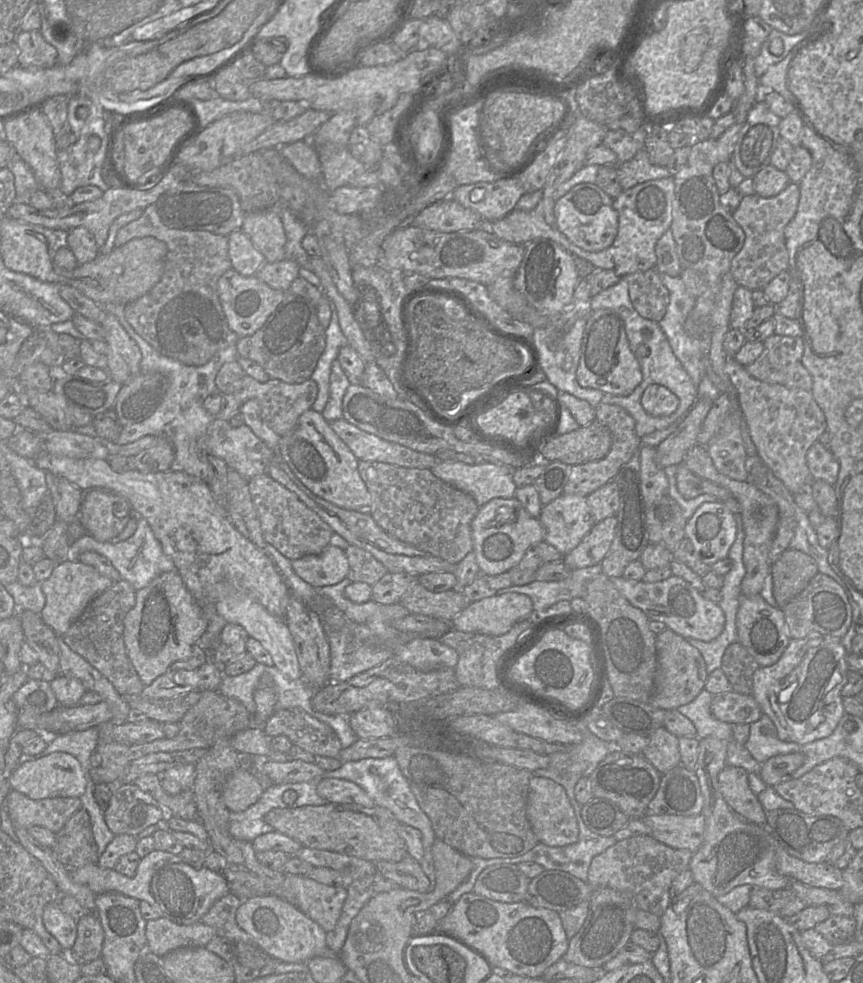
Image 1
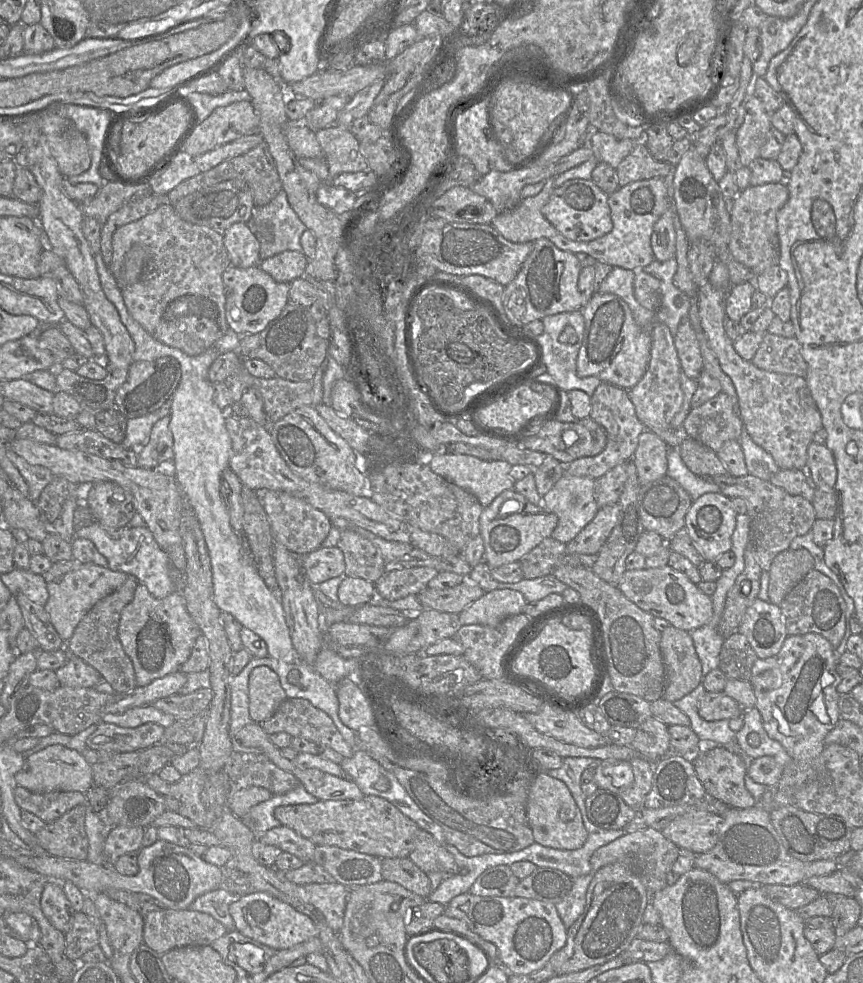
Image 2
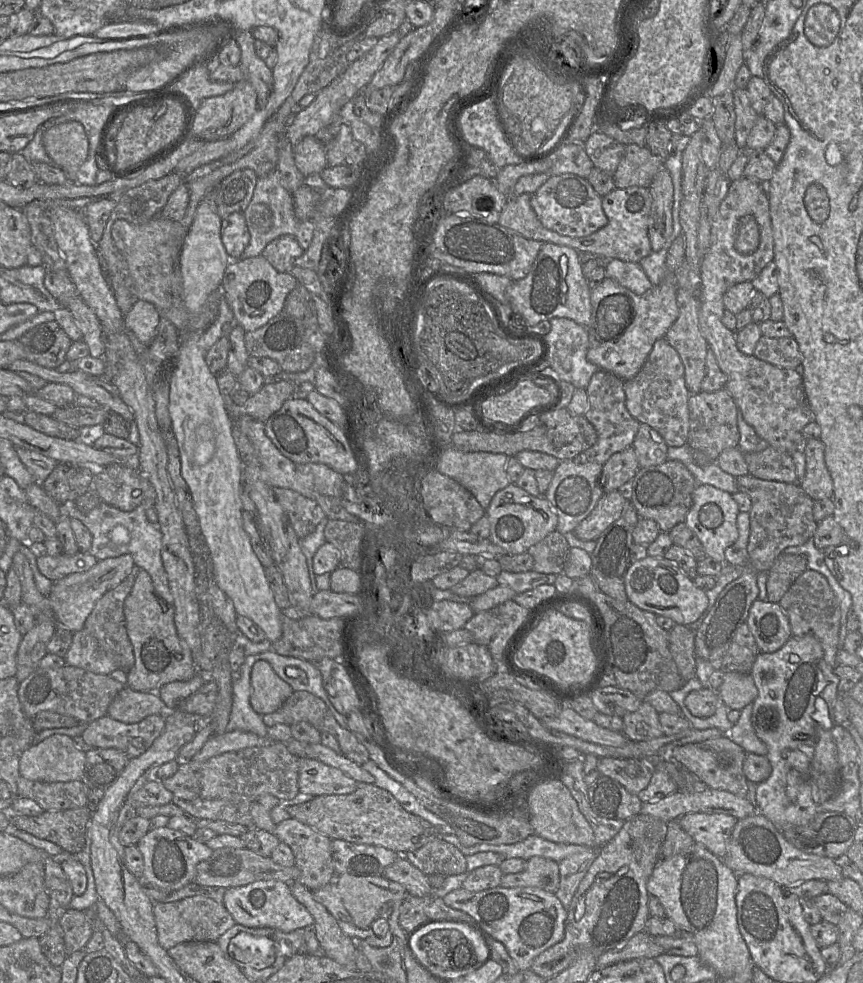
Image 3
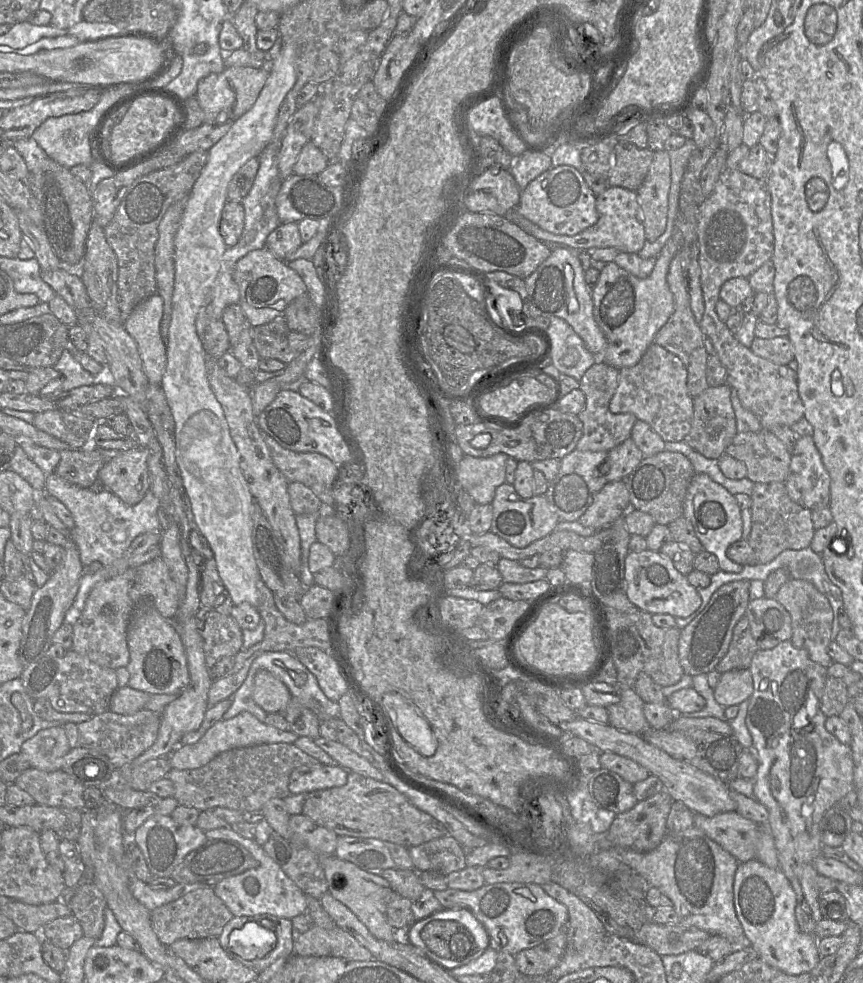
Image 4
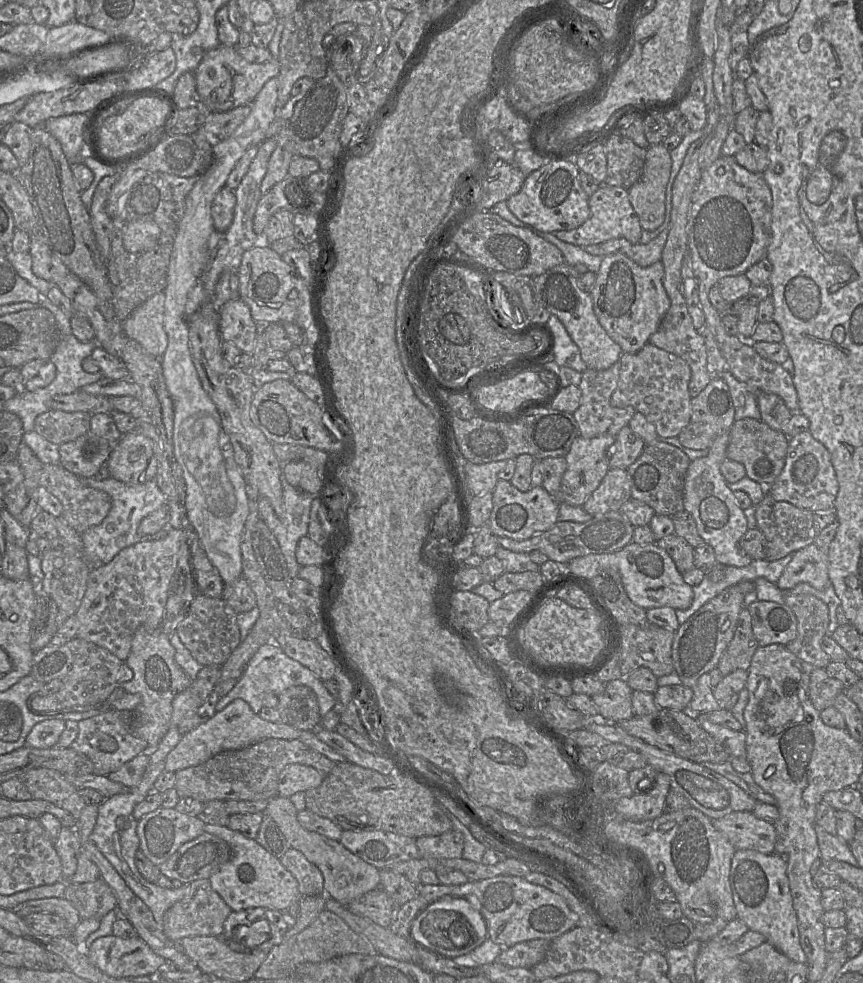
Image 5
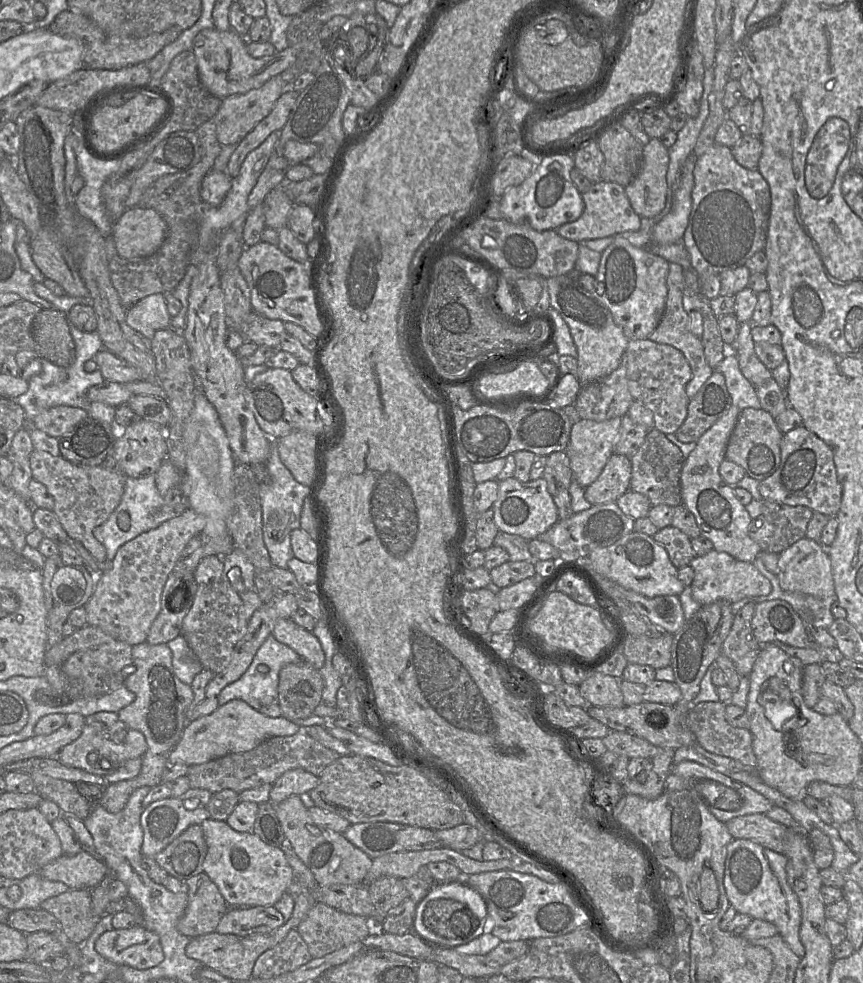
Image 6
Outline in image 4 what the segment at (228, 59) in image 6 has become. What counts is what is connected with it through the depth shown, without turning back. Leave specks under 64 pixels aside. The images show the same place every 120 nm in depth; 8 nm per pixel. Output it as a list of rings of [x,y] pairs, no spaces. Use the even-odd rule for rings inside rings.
[[[225,67],[221,73],[214,73],[201,79],[196,98],[204,112],[204,122],[213,125],[235,121],[245,114],[257,100],[269,76],[269,67]]]

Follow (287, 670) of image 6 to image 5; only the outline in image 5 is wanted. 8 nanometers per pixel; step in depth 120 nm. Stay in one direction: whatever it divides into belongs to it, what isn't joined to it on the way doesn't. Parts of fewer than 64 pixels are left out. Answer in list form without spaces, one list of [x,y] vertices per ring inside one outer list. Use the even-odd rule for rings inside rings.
[[[305,685],[291,686],[278,696],[277,709],[282,722],[304,731],[315,731],[320,726],[318,700],[313,690]]]

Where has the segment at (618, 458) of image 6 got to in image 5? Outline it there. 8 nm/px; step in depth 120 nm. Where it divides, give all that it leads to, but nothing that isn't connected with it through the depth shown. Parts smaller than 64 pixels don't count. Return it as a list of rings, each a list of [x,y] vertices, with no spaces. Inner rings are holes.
[[[610,468],[582,508],[591,516],[602,515],[619,511],[629,499],[631,493],[626,469]]]

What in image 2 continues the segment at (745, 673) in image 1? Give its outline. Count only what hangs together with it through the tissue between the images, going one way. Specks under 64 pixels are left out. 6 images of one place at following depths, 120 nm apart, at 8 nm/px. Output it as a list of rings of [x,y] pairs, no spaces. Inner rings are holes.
[[[736,631],[722,645],[718,668],[727,679],[750,681],[752,666],[757,659],[748,639]]]

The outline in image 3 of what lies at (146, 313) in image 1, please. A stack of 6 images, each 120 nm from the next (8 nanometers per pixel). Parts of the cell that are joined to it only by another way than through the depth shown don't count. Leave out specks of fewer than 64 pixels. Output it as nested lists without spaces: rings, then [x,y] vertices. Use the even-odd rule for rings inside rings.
[[[157,215],[141,225],[117,220],[111,230],[114,244],[127,262],[136,298],[152,303],[160,317],[172,322],[179,336],[183,332],[201,331],[209,327],[217,318],[220,301],[224,297],[220,286],[208,296],[197,312],[191,313],[186,309],[179,258],[188,229],[189,227],[184,226],[181,222]]]

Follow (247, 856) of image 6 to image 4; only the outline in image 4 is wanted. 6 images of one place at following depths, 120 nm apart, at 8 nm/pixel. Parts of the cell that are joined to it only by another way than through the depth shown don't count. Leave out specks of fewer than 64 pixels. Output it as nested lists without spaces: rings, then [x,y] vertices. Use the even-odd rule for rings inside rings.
[[[230,826],[207,831],[205,835],[207,839],[229,839],[237,842],[247,849],[258,862],[257,867],[225,878],[213,887],[215,894],[224,902],[234,916],[259,917],[260,920],[264,920],[269,919],[266,915],[270,915],[276,918],[292,920],[294,917],[307,912],[306,895],[285,874],[281,865],[270,858],[261,846],[241,837]]]

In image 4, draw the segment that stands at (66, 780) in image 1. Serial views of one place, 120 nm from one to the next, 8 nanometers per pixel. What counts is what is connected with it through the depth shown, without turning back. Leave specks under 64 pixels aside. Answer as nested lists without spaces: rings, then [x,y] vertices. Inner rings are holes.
[[[63,726],[42,729],[27,739],[21,746],[21,753],[27,758],[30,768],[42,771],[61,770],[61,758],[70,746]]]

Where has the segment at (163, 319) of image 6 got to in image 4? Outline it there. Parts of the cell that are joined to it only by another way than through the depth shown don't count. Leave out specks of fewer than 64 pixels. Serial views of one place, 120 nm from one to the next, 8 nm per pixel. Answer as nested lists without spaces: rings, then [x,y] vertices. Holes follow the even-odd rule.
[[[154,293],[139,302],[123,321],[125,330],[137,345],[150,384],[161,384],[166,368],[167,350],[160,334],[162,315],[163,299]]]

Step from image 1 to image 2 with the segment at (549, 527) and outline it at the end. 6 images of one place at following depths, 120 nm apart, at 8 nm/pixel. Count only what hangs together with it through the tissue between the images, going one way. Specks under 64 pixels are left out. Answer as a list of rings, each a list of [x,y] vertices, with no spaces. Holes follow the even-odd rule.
[[[565,466],[563,476],[542,497],[543,506],[558,517],[552,538],[567,544],[595,517],[598,506],[594,481],[590,477],[569,475]]]

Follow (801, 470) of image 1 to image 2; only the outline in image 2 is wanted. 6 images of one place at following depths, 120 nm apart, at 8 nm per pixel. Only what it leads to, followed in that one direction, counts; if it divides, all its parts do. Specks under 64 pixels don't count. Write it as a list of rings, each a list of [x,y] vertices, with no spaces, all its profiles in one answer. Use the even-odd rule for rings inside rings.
[[[710,282],[703,284],[698,290],[698,312],[709,346],[718,358],[723,372],[732,380],[737,392],[737,412],[744,428],[752,440],[773,457],[779,469],[802,470],[807,464],[808,446],[813,442],[814,434],[823,427],[820,411],[811,395],[806,379],[800,376],[762,370],[752,361],[743,359],[735,351],[734,342],[725,332],[725,320],[728,318],[725,311],[725,298],[725,292],[713,287]]]

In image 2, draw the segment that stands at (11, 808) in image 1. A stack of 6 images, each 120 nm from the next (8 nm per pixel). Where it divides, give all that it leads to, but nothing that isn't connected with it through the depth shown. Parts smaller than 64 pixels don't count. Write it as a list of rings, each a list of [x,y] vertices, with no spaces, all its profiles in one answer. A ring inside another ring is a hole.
[[[18,785],[14,791],[14,797],[22,810],[36,815],[46,823],[53,822],[74,807],[87,803],[85,793],[34,793]]]

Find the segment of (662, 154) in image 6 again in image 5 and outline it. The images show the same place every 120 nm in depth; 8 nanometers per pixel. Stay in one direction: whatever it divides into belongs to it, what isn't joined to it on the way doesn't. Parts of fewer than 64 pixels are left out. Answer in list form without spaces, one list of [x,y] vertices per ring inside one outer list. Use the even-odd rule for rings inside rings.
[[[650,145],[642,174],[628,189],[629,200],[644,230],[653,231],[665,220],[666,186],[671,166],[670,152],[664,145]]]

